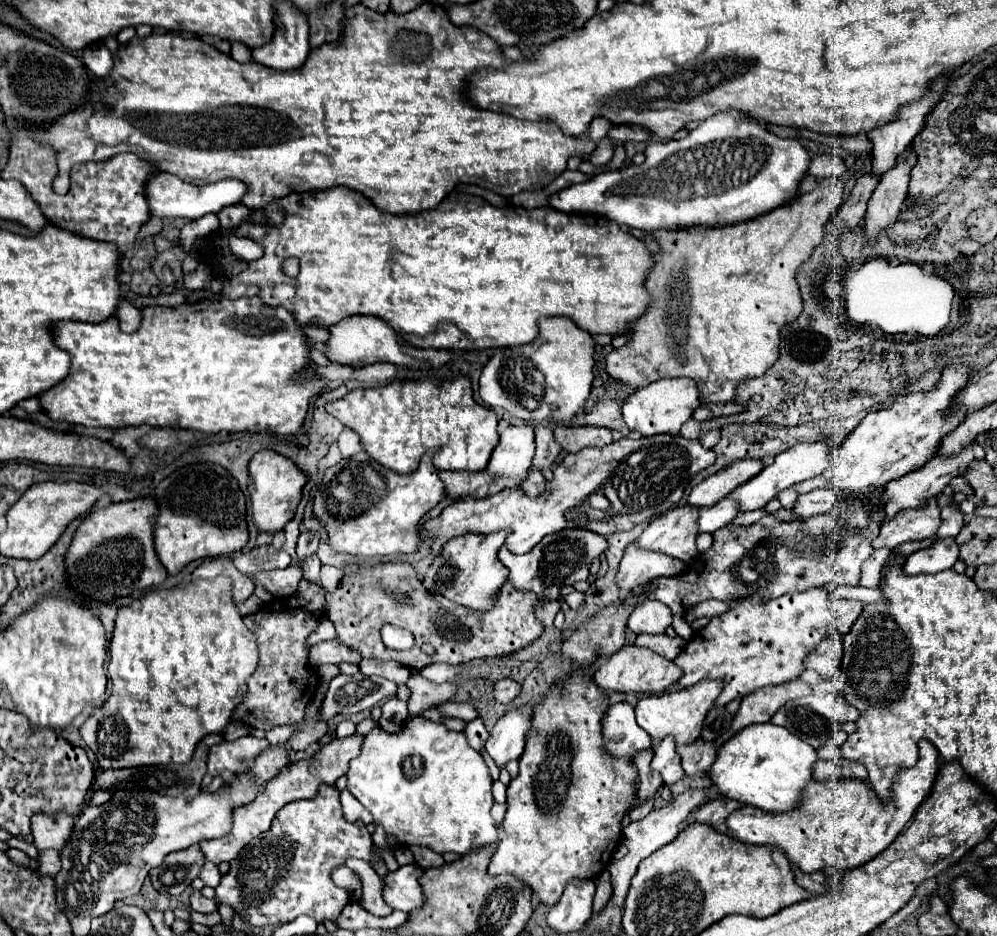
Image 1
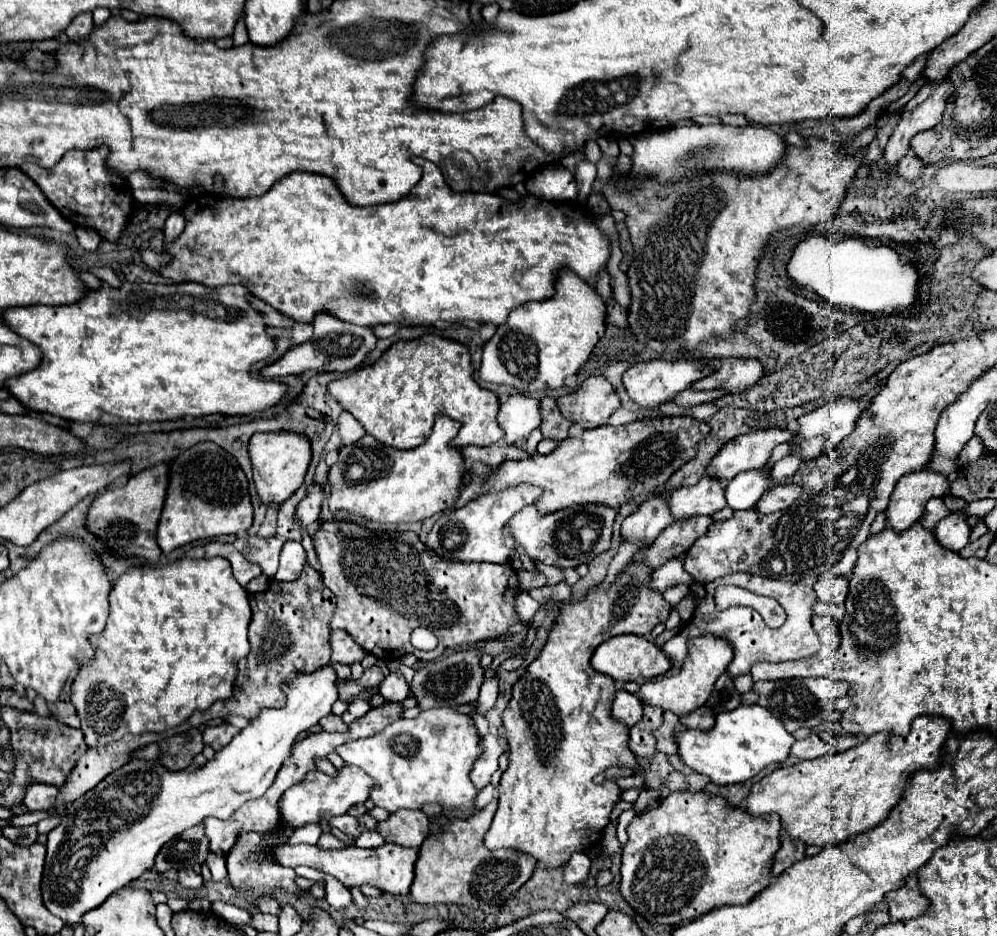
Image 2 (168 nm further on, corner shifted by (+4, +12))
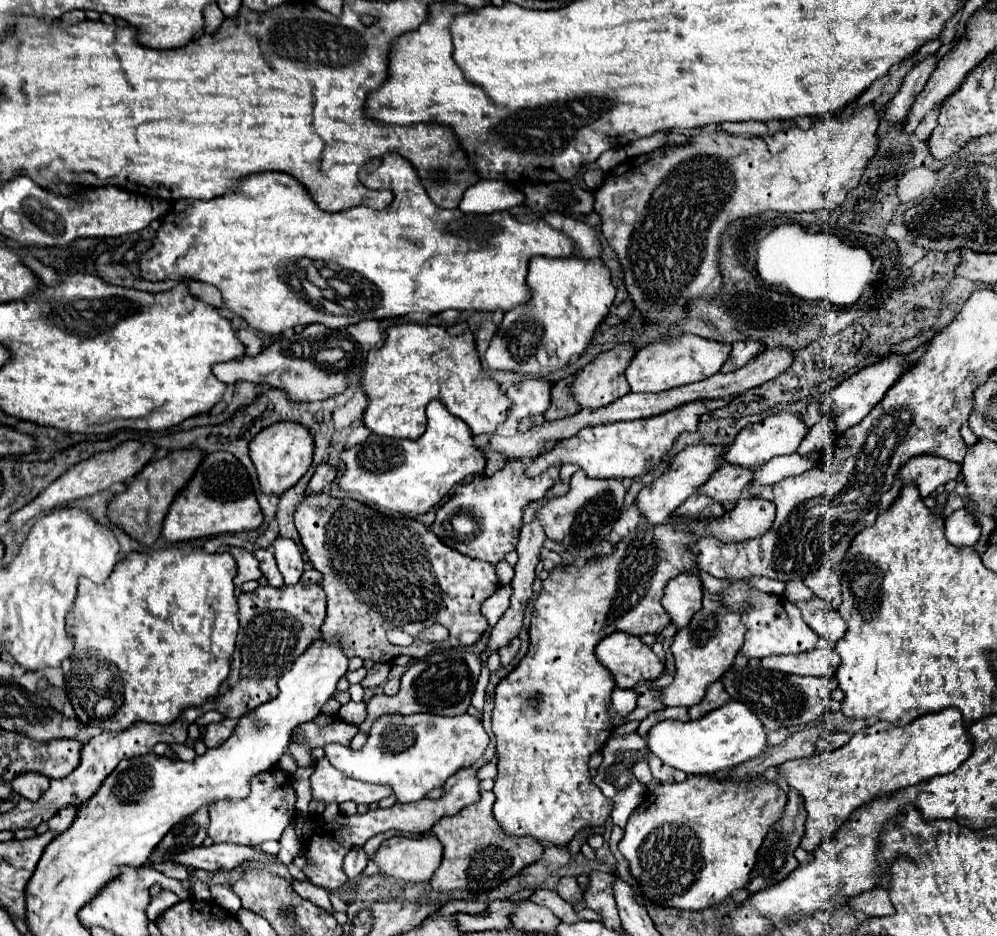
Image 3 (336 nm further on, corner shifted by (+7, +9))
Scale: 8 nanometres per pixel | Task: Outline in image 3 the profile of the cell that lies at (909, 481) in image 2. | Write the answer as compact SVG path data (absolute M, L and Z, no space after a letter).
M934 456L910 458L898 472L902 486L916 484L922 498L930 496L938 486L944 486L946 482L958 478L958 474L960 474L960 464Z

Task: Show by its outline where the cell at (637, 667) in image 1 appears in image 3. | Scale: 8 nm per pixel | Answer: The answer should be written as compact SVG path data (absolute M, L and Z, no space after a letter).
M626 632L606 636L598 644L596 656L610 670L618 688L634 688L638 682L656 680L664 674L664 664L652 648Z

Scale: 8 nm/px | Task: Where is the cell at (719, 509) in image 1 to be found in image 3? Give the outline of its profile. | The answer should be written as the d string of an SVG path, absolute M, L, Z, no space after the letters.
M788 454L788 456L772 458L754 470L752 484L760 484L760 486L776 484L788 476L802 474L802 472L810 470L812 466L814 466L814 462L808 460L806 456L800 456L800 454Z

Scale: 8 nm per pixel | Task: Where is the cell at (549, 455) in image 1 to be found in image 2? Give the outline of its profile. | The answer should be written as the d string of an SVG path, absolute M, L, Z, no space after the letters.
M553 397L541 399L541 417L543 417L543 423L539 429L543 431L543 437L547 437L547 439L563 441L567 437L569 427L573 425L571 419L561 415L561 411L557 407L557 399L553 399Z

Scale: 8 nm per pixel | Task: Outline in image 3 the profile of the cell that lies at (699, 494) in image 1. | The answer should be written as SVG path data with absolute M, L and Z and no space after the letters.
M780 412L774 416L764 418L762 422L754 422L750 426L746 426L738 436L736 442L732 442L732 446L726 448L724 452L724 460L734 464L734 466L742 466L742 468L752 468L752 466L760 466L764 462L768 462L774 456L780 454L794 454L796 448L800 446L800 442L804 440L808 432L808 426L800 420L798 414L790 414L790 412Z

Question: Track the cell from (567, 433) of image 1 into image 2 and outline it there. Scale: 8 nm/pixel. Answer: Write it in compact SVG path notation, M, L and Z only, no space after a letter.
M603 375L585 379L577 391L559 397L557 403L573 423L591 423L593 427L603 425L609 415L621 407L619 395Z

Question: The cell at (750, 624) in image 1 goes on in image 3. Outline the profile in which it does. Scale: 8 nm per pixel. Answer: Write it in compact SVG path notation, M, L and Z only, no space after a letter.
M746 580L732 582L728 588L718 592L718 596L724 600L722 604L728 604L728 610L736 610L742 618L742 624L746 630L746 640L740 650L742 656L750 658L766 658L766 656L780 656L780 654L802 654L816 646L816 632L806 626L806 622L800 616L800 610L788 602L784 596L766 594L754 586L750 586Z

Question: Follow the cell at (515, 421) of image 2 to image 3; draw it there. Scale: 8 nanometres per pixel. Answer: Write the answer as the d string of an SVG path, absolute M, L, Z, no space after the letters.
M522 380L520 384L512 384L506 396L512 400L510 416L520 422L522 418L532 418L548 410L550 384L542 380Z

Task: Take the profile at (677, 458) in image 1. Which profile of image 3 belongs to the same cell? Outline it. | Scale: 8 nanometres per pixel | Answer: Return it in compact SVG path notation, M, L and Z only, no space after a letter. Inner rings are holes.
M696 400L680 406L678 410L670 410L668 414L658 414L654 418L632 420L632 422L614 422L608 426L588 426L580 430L574 438L558 442L552 450L540 454L532 460L524 474L528 478L536 478L544 474L552 466L562 466L566 462L578 464L590 478L618 478L618 480L636 480L652 470L656 470L668 450L674 446L676 438L682 432L696 432L698 420L704 412L712 412L716 408L726 406L730 400ZM582 438L582 440L580 440Z

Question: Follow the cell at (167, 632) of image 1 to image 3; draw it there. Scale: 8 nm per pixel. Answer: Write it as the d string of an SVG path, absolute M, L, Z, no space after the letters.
M164 548L150 554L128 554L100 586L80 578L76 606L70 614L74 652L62 662L66 694L70 694L78 722L94 722L102 732L112 734L134 722L168 726L182 710L216 698L220 684L228 678L238 632L234 576L236 562L226 552L206 554L194 548Z

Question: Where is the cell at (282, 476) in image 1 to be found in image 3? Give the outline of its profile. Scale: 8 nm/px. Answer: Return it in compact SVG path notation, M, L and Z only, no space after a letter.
M278 422L278 424L264 428L250 442L250 458L252 458L256 472L258 472L260 490L264 494L282 496L310 468L312 452L314 452L314 442L312 442L310 432L304 426L300 426L296 422Z

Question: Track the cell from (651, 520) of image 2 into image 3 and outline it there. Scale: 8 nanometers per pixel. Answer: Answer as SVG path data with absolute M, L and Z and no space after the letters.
M688 446L686 450L676 454L670 470L666 474L662 474L650 486L642 488L636 498L636 508L638 508L640 516L644 518L644 522L648 522L650 526L666 522L670 518L670 514L676 510L676 506L680 506L686 498L690 498L692 492L700 484L704 484L706 478L710 478L710 474L716 470L716 462L720 458L722 458L720 446Z

